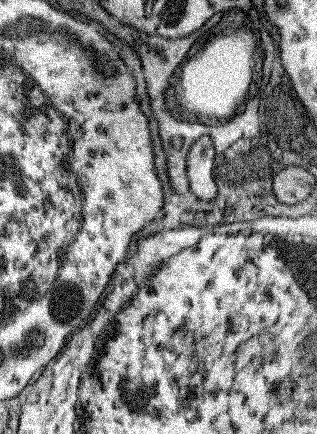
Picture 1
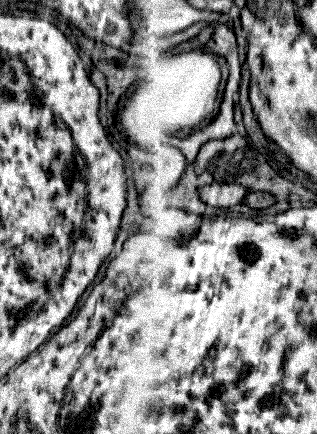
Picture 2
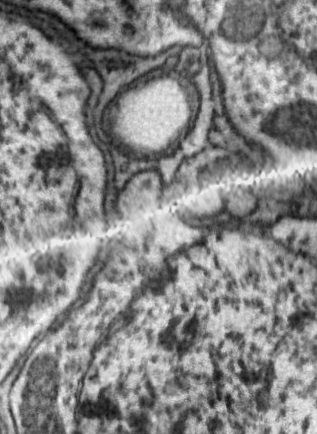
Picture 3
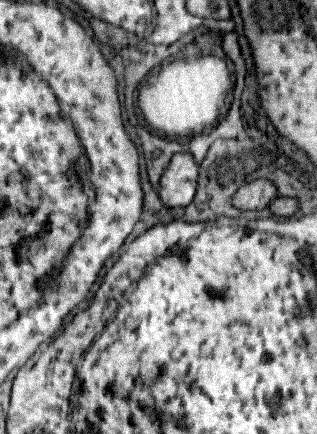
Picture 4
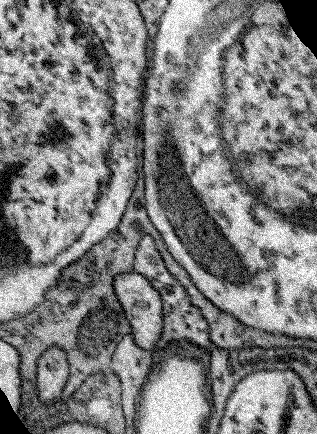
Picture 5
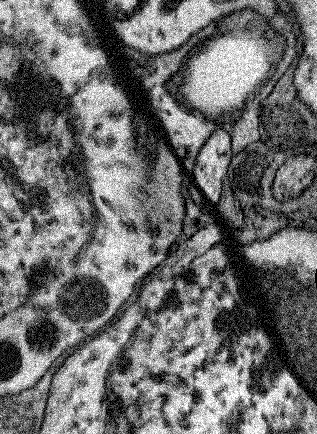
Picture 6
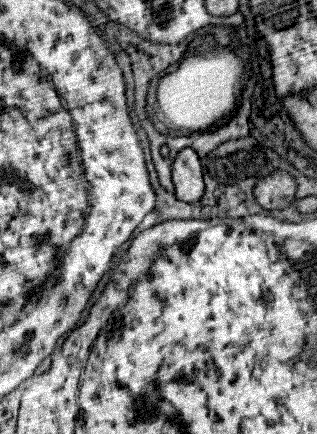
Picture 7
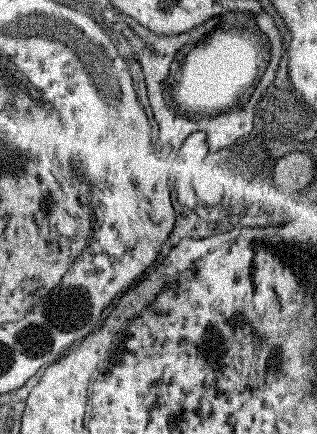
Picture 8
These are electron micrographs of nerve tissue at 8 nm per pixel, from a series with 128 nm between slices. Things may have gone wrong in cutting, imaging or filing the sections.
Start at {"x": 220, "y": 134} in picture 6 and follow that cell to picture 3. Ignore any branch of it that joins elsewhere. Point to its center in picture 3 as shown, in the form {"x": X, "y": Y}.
{"x": 140, "y": 197}

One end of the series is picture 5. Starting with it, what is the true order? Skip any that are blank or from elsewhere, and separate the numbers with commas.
5, 6, 8, 1, 7, 4, 2, 3

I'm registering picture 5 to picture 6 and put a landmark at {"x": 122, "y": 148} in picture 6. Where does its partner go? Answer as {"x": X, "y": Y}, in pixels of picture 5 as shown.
{"x": 227, "y": 229}

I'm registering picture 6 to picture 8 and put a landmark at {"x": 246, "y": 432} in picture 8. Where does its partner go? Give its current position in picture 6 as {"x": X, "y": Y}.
{"x": 255, "y": 412}

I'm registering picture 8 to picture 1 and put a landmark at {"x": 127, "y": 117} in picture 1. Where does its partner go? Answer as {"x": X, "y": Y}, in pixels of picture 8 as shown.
{"x": 122, "y": 121}

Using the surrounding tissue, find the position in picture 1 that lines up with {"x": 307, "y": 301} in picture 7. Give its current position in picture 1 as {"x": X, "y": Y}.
{"x": 310, "y": 295}

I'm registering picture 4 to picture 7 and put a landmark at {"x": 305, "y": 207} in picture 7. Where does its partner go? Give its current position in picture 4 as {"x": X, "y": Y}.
{"x": 307, "y": 206}

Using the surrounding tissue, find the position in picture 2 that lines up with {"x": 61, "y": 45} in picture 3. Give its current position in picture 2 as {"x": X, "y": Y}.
{"x": 66, "y": 48}

